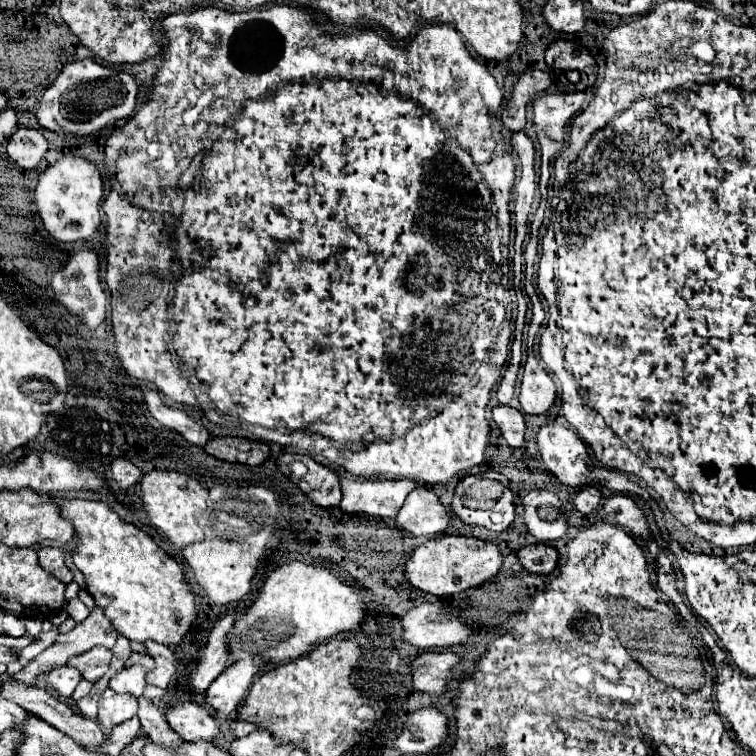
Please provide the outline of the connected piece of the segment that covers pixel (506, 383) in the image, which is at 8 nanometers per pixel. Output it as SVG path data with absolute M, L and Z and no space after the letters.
M511 366L511 368L507 368L507 372L501 378L499 388L497 388L497 400L501 404L509 404L511 402L511 398L515 394L515 382L517 382L517 366Z

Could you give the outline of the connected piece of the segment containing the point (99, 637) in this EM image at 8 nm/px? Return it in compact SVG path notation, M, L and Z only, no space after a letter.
M93 608L91 614L89 614L83 622L79 622L71 632L59 634L59 636L55 638L55 642L53 642L47 650L43 650L37 658L33 658L21 672L13 674L11 680L17 682L17 684L23 684L23 686L35 686L41 674L47 674L47 672L51 672L51 670L55 670L55 668L65 666L71 656L79 656L79 654L83 654L83 652L87 652L87 650L91 650L91 648L95 648L95 646L105 646L105 648L111 650L111 648L115 646L115 640L117 640L117 630L113 630L111 622L105 618L105 614L101 614L101 610Z

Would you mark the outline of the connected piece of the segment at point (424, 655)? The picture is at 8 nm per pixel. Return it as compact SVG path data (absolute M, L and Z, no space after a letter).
M451 650L447 652L421 652L411 662L413 688L429 694L443 694L453 666L459 664L459 656Z

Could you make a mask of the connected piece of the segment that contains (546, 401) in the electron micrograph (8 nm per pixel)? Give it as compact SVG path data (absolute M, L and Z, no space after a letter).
M545 370L525 371L519 386L519 404L525 414L545 414L555 402L555 384Z

